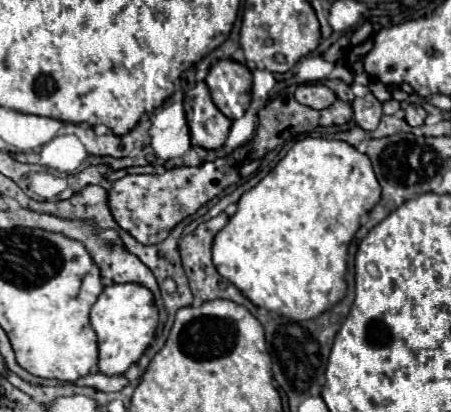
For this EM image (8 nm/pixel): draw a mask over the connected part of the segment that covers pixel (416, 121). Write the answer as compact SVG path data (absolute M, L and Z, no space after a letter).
M409 105L409 107L405 109L405 121L407 121L411 127L421 125L421 123L425 121L425 117L427 117L427 113L425 113L425 109L423 109L421 105Z

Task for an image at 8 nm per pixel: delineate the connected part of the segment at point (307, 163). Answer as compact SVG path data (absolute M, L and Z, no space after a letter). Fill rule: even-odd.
M305 137L289 149L259 185L241 195L237 213L213 241L213 265L221 277L233 281L257 307L265 307L295 321L315 319L343 299L347 291L345 261L349 243L359 229L359 219L369 213L379 199L381 187L367 155L345 141Z

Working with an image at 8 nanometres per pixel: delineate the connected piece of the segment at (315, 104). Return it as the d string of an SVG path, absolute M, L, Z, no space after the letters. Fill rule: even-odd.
M305 83L299 85L295 91L295 99L301 105L307 105L311 109L327 109L337 101L337 95L323 83Z

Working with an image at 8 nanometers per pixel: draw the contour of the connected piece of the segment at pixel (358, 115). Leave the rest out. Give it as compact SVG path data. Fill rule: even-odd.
M367 93L365 97L357 97L353 101L353 111L355 111L355 123L365 129L365 131L375 131L381 117L383 117L383 103L373 95Z

